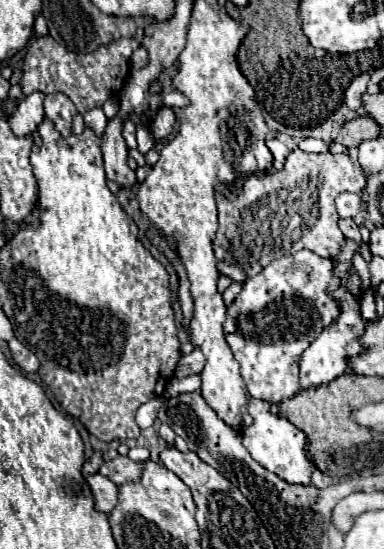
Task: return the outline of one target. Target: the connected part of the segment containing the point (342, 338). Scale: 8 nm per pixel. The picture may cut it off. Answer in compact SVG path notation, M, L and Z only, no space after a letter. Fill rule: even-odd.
M340 287L338 291L334 291L332 297L342 301L340 315L302 353L302 359L300 359L300 385L302 385L302 389L310 389L310 387L318 387L318 385L328 385L332 379L336 379L338 375L342 375L342 373L348 371L346 357L352 357L352 355L358 355L358 353L364 351L362 345L358 343L358 337L362 335L362 331L366 327L364 321L362 321L362 317L360 317L360 299L354 297L354 295L350 295L346 291L346 287Z

